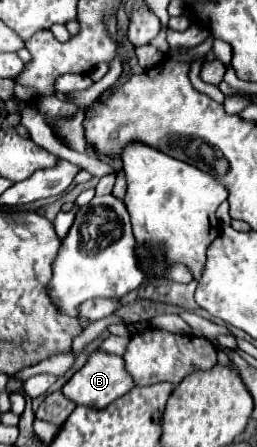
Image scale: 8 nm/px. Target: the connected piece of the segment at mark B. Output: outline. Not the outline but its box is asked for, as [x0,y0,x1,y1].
[61,351,133,409]

